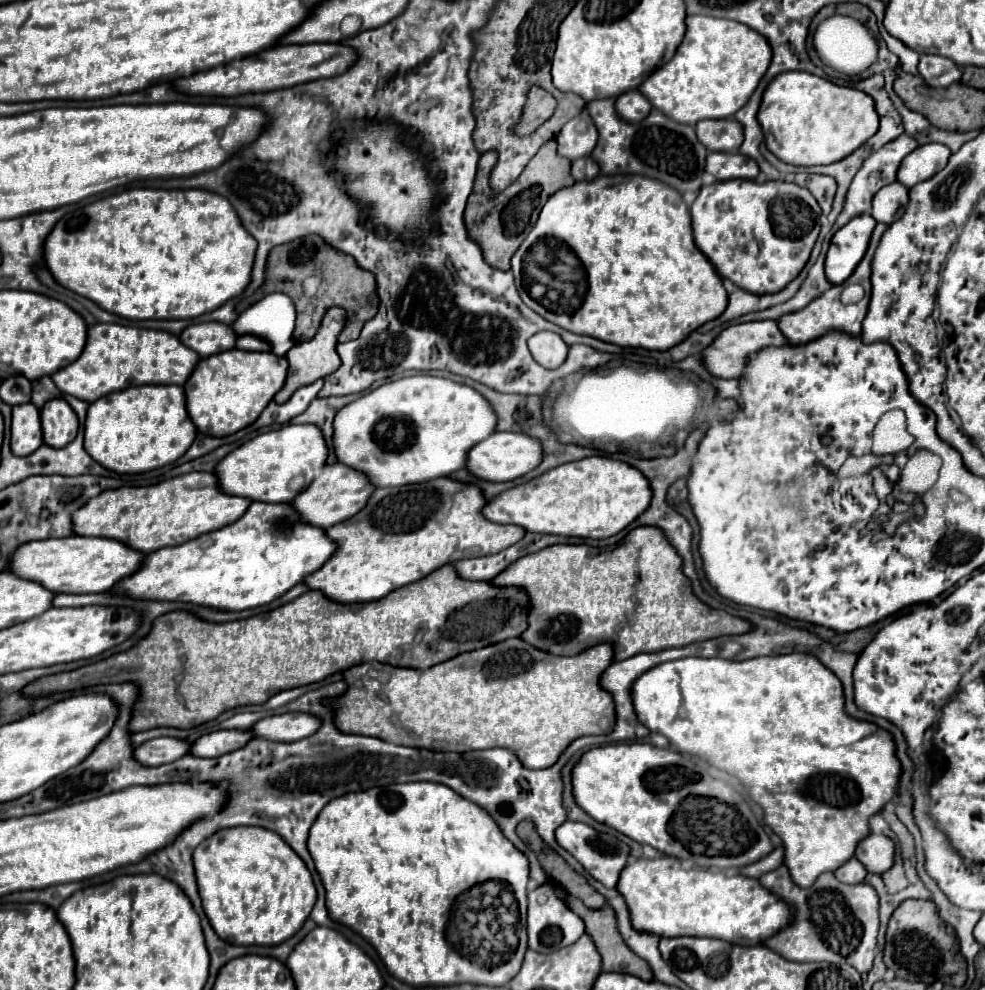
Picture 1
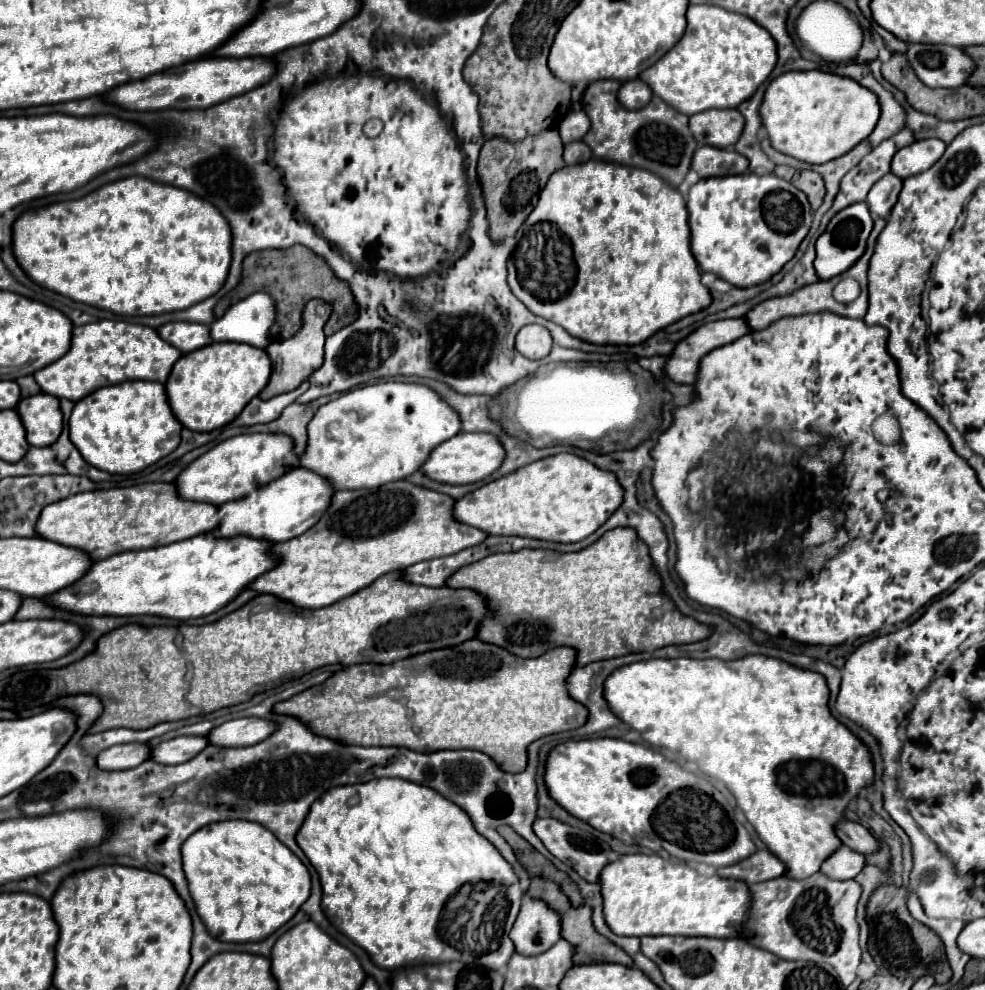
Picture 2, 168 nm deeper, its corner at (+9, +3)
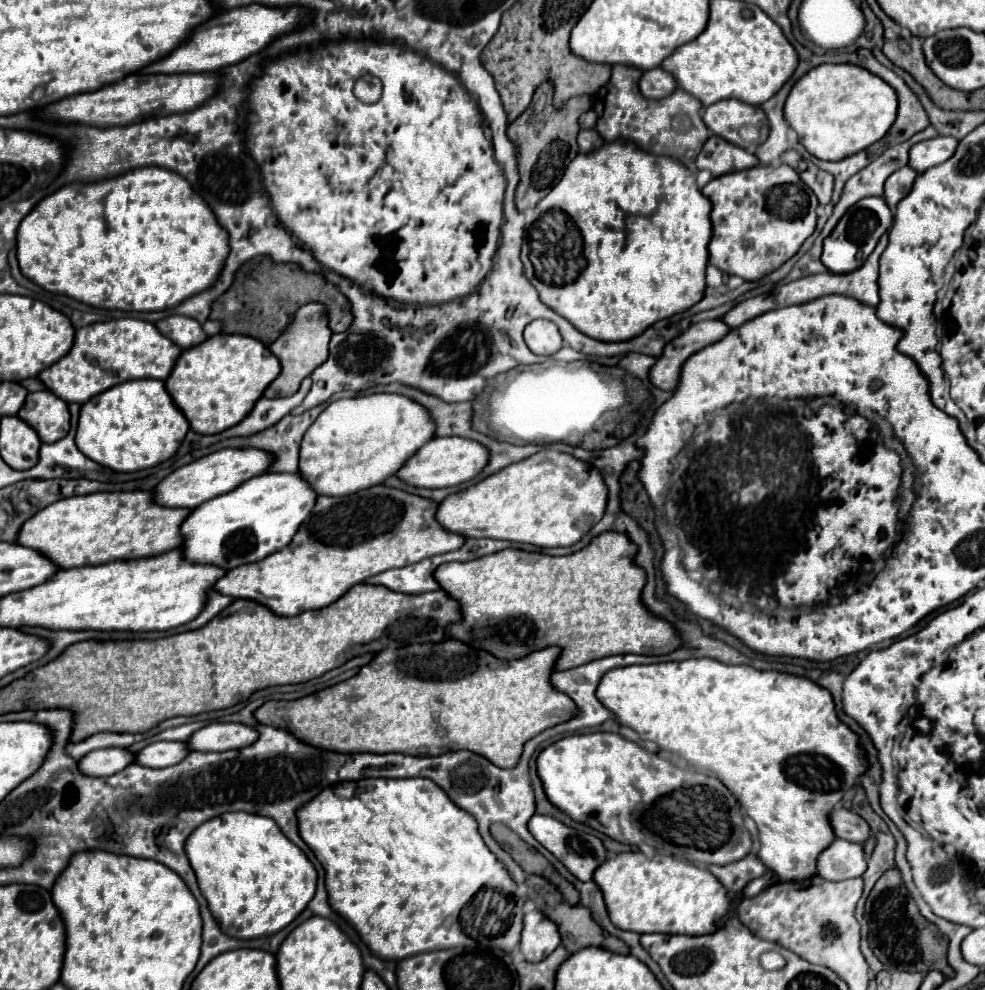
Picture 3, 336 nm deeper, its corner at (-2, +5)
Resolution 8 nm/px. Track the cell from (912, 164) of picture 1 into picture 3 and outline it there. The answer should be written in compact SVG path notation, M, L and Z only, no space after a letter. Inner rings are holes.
M935 137L935 139L927 139L921 141L917 145L911 147L909 151L909 165L917 171L923 173L933 165L941 165L945 163L949 157L953 157L957 149L957 139L951 137Z

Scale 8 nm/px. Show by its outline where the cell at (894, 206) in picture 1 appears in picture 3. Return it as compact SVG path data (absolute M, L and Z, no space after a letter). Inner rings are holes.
M903 167L885 181L885 201L891 209L895 209L897 203L911 191L915 177L917 173L911 167Z

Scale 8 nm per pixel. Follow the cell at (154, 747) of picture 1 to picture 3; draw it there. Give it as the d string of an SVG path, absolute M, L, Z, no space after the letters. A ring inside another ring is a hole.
M109 747L109 749L91 751L89 755L77 761L77 767L83 775L89 775L89 777L109 777L131 763L133 763L133 753L129 753L127 749Z

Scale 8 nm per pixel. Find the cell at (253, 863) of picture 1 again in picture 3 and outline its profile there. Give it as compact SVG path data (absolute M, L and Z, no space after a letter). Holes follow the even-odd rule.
M223 813L199 825L185 851L211 915L225 935L255 939L287 927L313 899L317 871L273 823L253 813Z

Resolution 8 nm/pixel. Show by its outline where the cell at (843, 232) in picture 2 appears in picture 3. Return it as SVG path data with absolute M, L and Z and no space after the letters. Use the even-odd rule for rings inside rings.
M865 197L853 207L847 209L847 213L839 219L831 235L823 241L823 265L833 273L847 273L855 271L855 267L861 267L867 261L867 255L875 249L879 237L891 227L893 215L885 203L883 197Z

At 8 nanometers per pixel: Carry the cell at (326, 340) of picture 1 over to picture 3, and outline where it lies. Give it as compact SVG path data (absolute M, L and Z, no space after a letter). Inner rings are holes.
M311 303L311 305L303 305L295 311L295 315L291 317L291 321L287 323L287 327L283 329L283 333L279 335L279 339L269 347L271 353L281 361L281 373L277 375L277 379L265 389L265 397L273 399L273 397L289 397L299 389L299 383L313 373L315 367L319 367L321 363L327 361L329 355L329 339L331 339L331 329L327 325L327 315L323 305L319 303Z

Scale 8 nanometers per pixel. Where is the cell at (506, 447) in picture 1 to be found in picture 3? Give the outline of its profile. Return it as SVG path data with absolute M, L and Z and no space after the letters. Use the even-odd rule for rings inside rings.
M431 439L425 443L415 455L411 455L401 469L395 473L403 483L413 487L429 487L429 489L441 489L441 487L455 487L469 479L473 479L485 465L487 465L489 453L483 445L471 439Z

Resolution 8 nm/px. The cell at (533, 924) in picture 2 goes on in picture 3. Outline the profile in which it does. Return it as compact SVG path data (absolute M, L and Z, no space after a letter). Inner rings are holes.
M531 911L523 917L523 931L519 951L525 961L537 963L549 957L561 945L559 931L555 931L555 923L551 923L541 911Z

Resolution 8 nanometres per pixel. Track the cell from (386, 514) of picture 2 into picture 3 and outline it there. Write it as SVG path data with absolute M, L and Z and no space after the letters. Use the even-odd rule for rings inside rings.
M375 485L347 497L321 495L311 517L297 529L287 547L259 563L225 573L213 589L233 599L243 597L267 605L279 617L327 607L367 577L459 549L465 539L445 531L435 521L435 511L437 503L385 485Z

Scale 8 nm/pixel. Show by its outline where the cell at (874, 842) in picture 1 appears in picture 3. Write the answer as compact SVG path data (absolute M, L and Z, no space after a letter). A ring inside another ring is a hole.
M835 807L829 815L829 823L833 829L833 835L851 843L863 843L871 835L871 829L867 827L867 821L859 815L855 815L851 809Z

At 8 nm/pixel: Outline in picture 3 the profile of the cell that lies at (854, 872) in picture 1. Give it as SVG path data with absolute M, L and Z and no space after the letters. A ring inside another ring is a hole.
M835 839L817 857L817 875L827 881L843 881L861 877L867 869L863 847L859 843Z

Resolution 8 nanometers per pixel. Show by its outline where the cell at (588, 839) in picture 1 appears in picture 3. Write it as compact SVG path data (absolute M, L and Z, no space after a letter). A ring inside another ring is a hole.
M533 815L531 821L527 823L529 827L529 833L549 851L553 853L565 867L567 871L577 877L579 881L591 881L593 877L593 871L605 861L605 847L603 843L591 835L591 833L585 833L585 831L575 831L563 823L559 823L557 819L553 817L547 817L547 815Z

